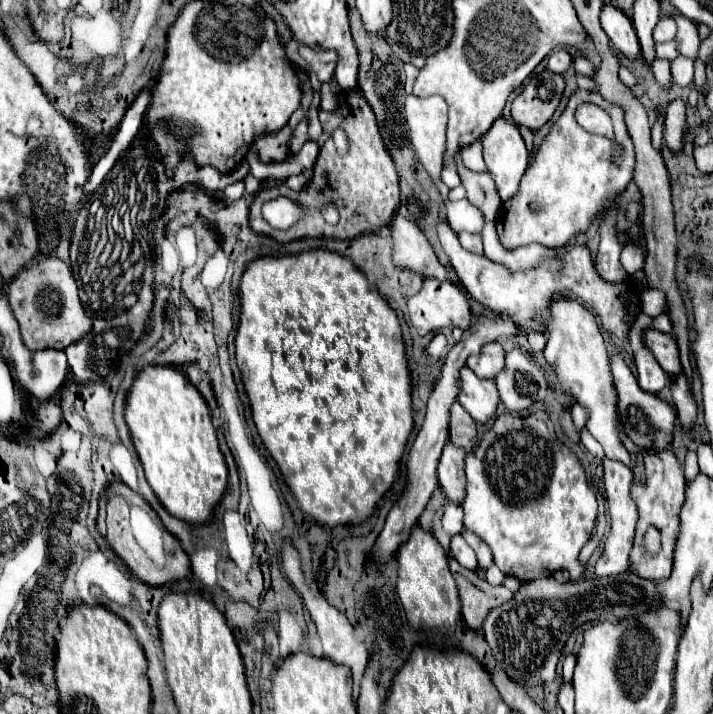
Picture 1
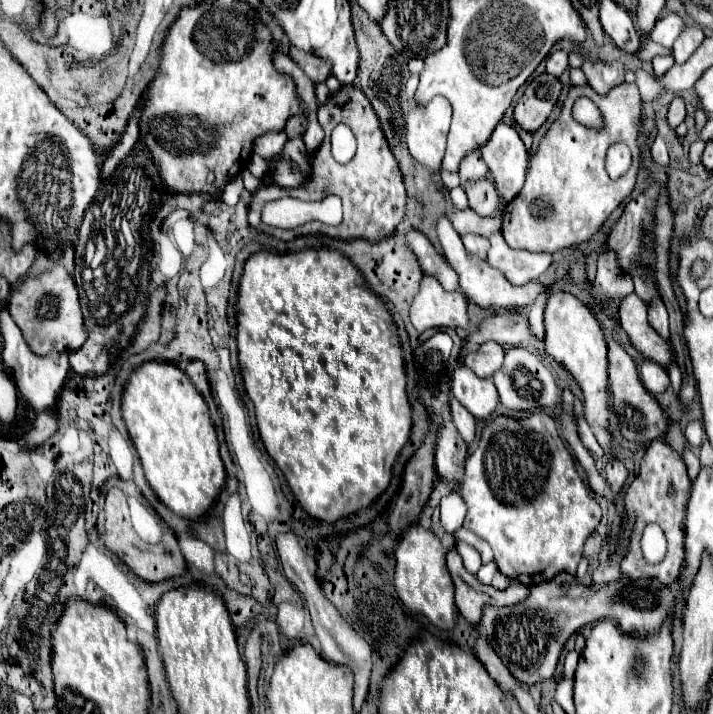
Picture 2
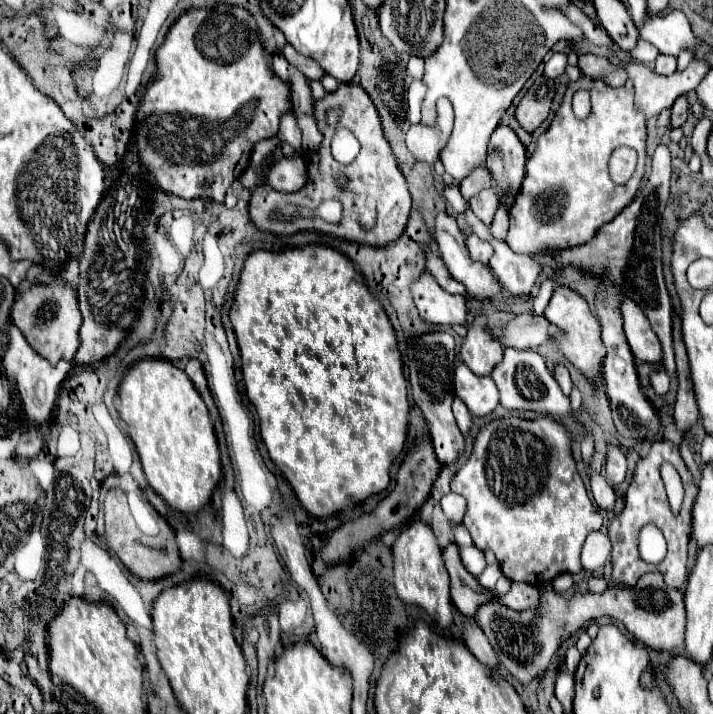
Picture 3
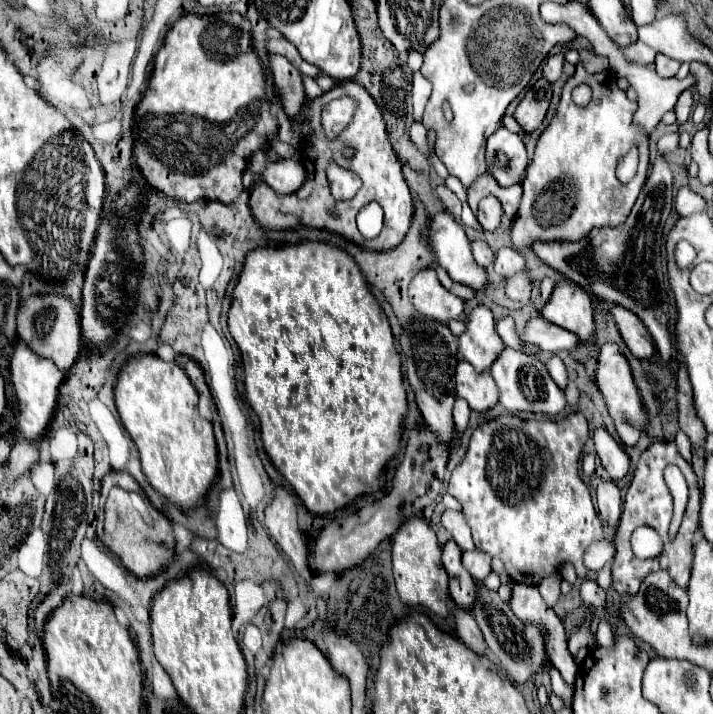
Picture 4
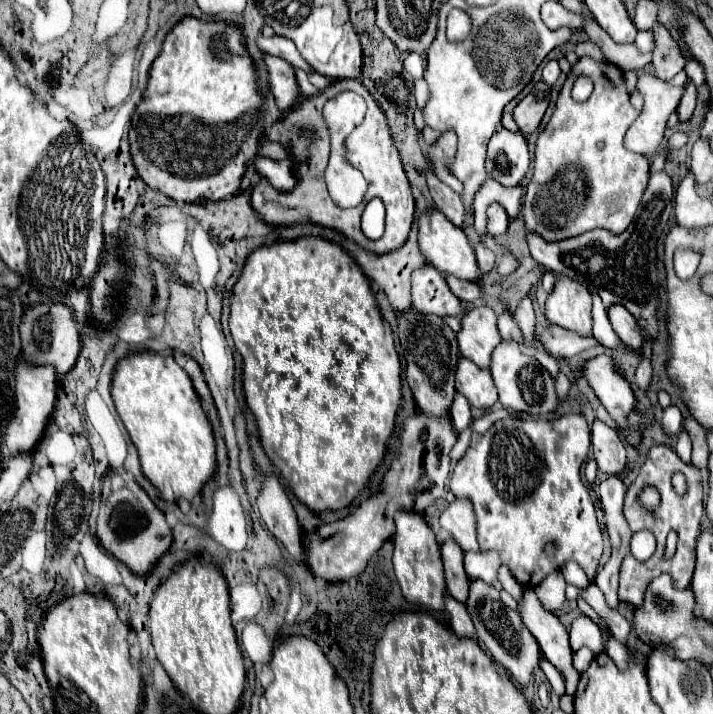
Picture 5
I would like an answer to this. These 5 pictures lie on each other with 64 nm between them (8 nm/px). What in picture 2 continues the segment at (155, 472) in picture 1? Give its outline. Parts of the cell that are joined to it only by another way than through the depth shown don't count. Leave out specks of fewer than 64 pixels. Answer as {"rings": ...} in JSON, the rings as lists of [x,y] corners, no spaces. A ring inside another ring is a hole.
{"rings":[[[146,362],[136,368],[122,394],[122,418],[144,466],[146,480],[156,496],[174,514],[190,520],[202,518],[226,484],[226,468],[218,452],[218,438],[210,420],[208,406],[188,376],[168,362]]]}

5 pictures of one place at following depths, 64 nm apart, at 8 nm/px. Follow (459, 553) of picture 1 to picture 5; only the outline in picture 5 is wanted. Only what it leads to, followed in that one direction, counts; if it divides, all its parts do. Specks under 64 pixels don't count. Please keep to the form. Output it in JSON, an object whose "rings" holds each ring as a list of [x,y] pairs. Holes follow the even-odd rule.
{"rings":[[[466,552],[464,554],[464,570],[470,576],[470,580],[484,580],[486,584],[492,584],[496,580],[496,570],[500,566],[500,558],[496,552]]]}

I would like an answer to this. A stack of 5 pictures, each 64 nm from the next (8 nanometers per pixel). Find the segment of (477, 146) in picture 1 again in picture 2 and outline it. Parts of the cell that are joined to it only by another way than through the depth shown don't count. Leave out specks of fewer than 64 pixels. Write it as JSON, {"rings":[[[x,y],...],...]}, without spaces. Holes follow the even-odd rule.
{"rings":[[[476,150],[474,156],[468,154],[468,156],[462,160],[462,166],[460,166],[462,186],[464,186],[466,180],[470,180],[470,178],[484,178],[486,172],[488,172],[488,168],[486,168],[486,164],[484,164],[484,160],[482,160],[480,150]]]}

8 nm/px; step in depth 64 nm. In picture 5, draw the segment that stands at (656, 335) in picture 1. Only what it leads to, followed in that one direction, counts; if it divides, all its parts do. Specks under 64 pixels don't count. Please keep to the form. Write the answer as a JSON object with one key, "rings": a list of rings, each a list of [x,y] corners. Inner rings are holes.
{"rings":[[[616,304],[616,306],[610,306],[608,308],[608,316],[610,316],[610,322],[612,322],[612,328],[614,332],[618,334],[618,338],[634,352],[640,352],[642,346],[644,346],[644,336],[640,338],[640,326],[636,320],[632,320],[632,314]]]}

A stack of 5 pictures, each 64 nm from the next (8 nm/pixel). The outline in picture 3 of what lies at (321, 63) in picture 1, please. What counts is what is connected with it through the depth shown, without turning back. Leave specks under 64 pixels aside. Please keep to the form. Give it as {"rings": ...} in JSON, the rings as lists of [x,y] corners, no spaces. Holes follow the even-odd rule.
{"rings":[[[286,44],[284,46],[284,50],[282,50],[282,54],[286,56],[286,60],[292,64],[292,66],[296,66],[308,80],[320,80],[326,72],[324,72],[324,68],[316,62],[316,60],[312,60],[312,58],[306,58],[306,56],[302,56],[302,54],[298,54],[290,44]]]}

